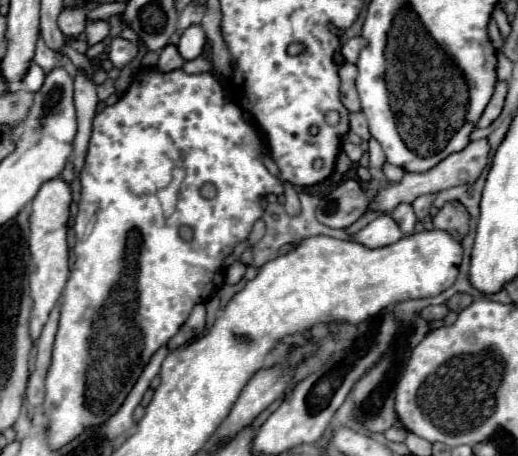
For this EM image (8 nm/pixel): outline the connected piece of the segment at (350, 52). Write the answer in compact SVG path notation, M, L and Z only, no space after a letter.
M355 36L355 38L351 38L351 40L347 40L345 44L343 44L343 56L345 56L345 60L347 62L357 62L357 58L359 58L359 50L365 46L365 40L361 38L361 36Z

